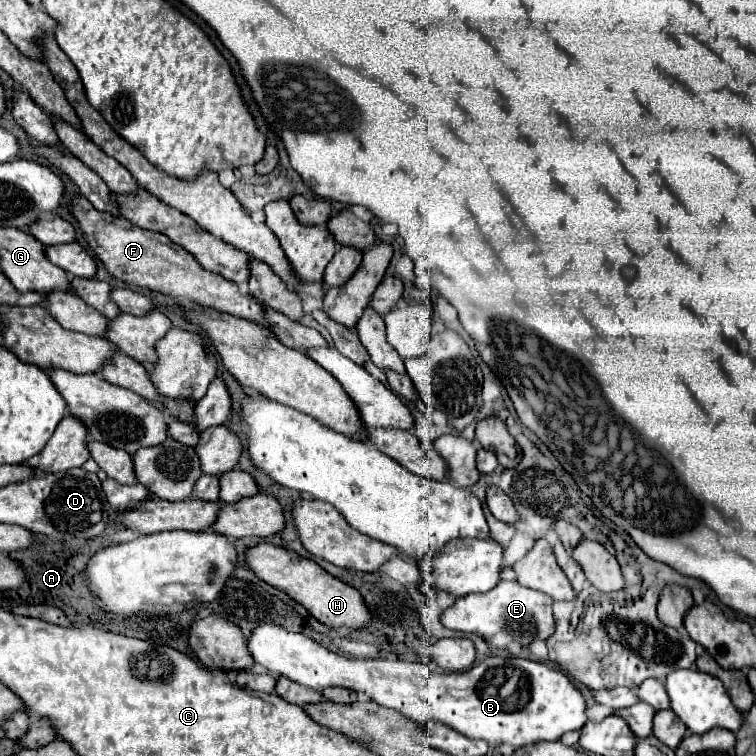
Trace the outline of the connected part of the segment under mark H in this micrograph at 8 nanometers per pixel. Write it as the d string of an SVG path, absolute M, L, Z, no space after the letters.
M256 544L246 548L246 566L266 584L284 590L292 600L302 604L318 622L322 622L328 628L352 628L360 630L366 628L372 622L372 614L368 606L364 604L360 592L334 576L330 576L324 568L320 568L314 560L306 560L290 550L284 550L274 544Z

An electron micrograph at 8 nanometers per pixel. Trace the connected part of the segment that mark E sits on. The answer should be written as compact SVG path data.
M498 582L496 588L486 594L468 594L458 598L442 612L440 622L450 630L478 634L496 650L504 650L510 642L516 640L530 644L532 640L546 640L554 634L552 598L516 582Z

